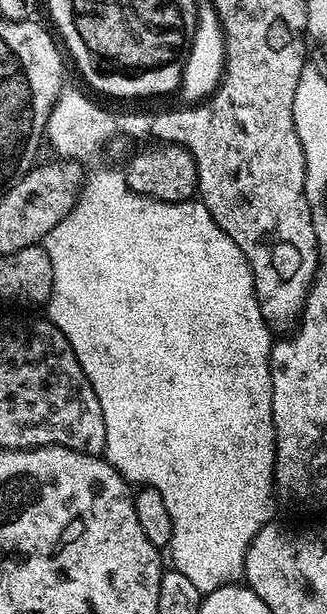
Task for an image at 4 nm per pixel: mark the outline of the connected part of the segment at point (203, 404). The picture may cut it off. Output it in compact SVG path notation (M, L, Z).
M120 168L97 169L94 173L90 172L86 176L85 184L81 186L81 193L77 196L75 207L71 207L69 214L59 223L55 223L55 227L51 227L51 231L45 236L43 248L47 251L47 255L53 264L53 286L49 296L47 316L55 327L59 327L59 331L63 331L63 335L71 343L71 347L75 351L75 359L79 359L79 367L83 367L83 375L87 375L87 379L99 399L99 407L103 407L103 423L107 427L104 456L125 476L126 481L136 483L142 477L142 482L145 485L155 487L155 491L159 491L159 495L163 495L163 504L167 506L167 512L171 514L171 523L173 524L171 543L167 547L168 560L169 557L173 560L170 561L172 568L178 569L183 575L187 575L187 579L191 579L191 583L195 587L199 587L202 595L215 591L219 585L240 582L245 568L247 547L251 547L251 539L255 539L257 532L274 520L273 501L275 502L275 486L273 483L273 464L275 463L275 451L277 450L277 444L273 438L273 412L271 411L271 391L273 388L271 387L271 375L269 374L271 330L265 324L261 314L259 299L253 289L253 272L243 255L243 251L239 251L239 247L231 239L231 235L224 233L219 227L219 223L215 223L215 219L209 215L205 205L200 203L182 203L179 201L157 201L154 197L139 195L135 191L131 191L131 187L125 181L124 172Z

